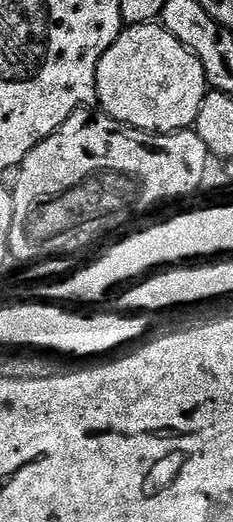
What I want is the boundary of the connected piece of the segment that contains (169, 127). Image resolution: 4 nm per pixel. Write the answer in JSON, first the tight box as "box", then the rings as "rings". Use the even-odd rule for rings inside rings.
{"box":[96,23,209,135],"rings":[[[143,23],[137,27],[125,26],[114,45],[106,49],[96,74],[96,98],[103,114],[139,131],[162,135],[189,130],[195,124],[198,109],[202,109],[202,101],[209,90],[208,78],[198,57],[181,45],[163,25],[156,23]]]}

